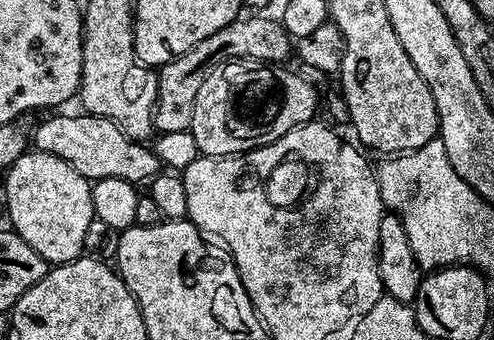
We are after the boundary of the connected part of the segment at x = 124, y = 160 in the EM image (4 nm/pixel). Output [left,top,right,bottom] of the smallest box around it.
[30,112,162,184]

